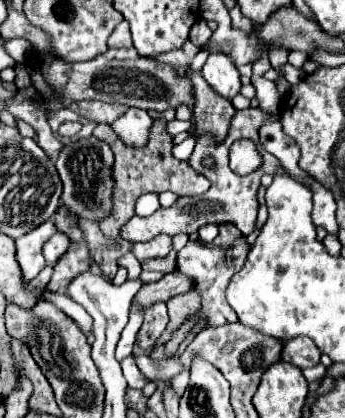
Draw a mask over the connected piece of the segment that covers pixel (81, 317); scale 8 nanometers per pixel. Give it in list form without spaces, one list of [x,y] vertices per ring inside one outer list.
[[[44,291],[42,300],[53,303],[57,308],[72,318],[85,335],[92,331],[93,320],[86,310],[69,296],[58,292]]]

